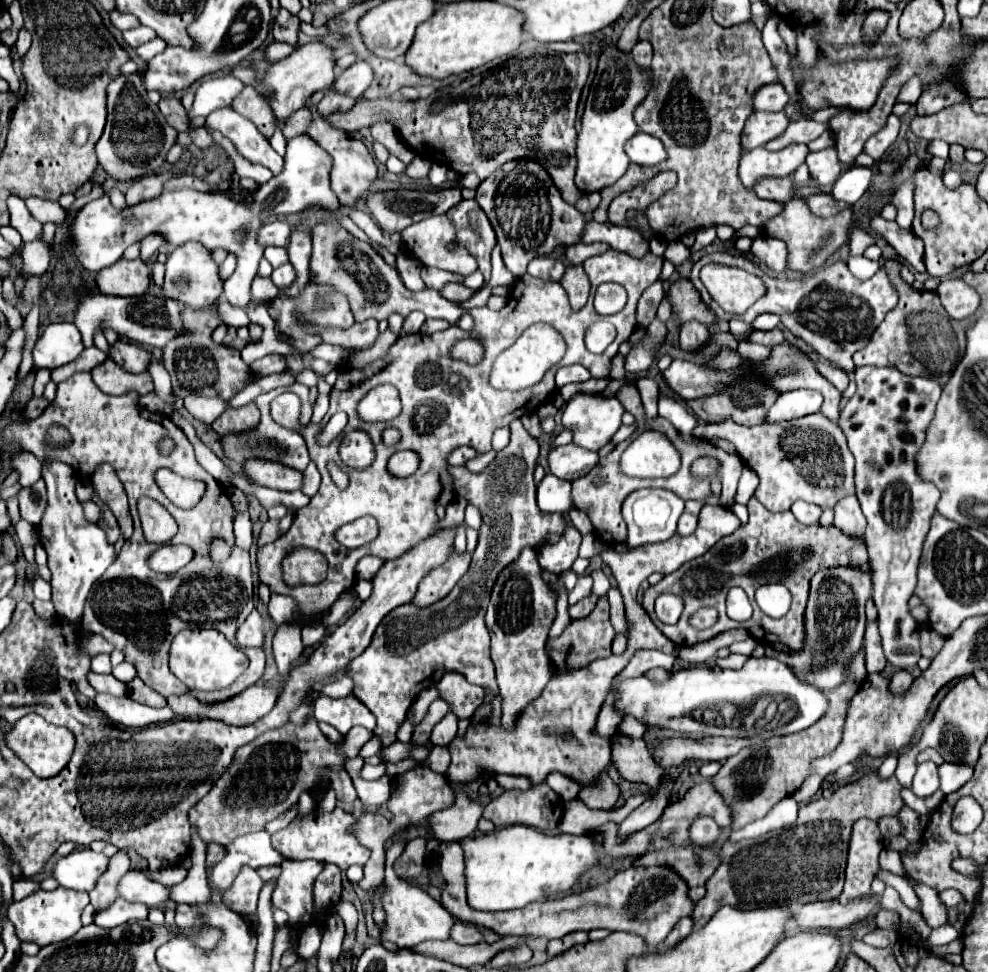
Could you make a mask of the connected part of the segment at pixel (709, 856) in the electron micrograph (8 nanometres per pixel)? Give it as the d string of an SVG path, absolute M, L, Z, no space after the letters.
M691 841L690 846L684 846L684 848L670 848L670 850L644 854L642 858L634 860L632 866L666 866L674 870L690 888L694 888L694 886L704 886L720 862L716 852L704 852L700 856L702 856L704 866L696 870L694 844Z

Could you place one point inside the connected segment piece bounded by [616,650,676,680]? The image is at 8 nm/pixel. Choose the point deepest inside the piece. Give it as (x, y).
(643, 660)

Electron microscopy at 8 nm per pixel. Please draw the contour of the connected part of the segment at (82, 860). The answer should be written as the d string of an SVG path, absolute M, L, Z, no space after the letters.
M82 848L80 852L72 852L56 862L54 878L64 888L90 892L106 870L108 870L108 856L94 852L90 848Z

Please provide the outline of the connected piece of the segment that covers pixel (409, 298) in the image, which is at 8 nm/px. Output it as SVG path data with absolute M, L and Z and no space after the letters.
M318 224L312 228L312 258L310 258L310 270L316 272L316 282L332 284L340 292L344 292L350 300L350 308L356 322L366 322L370 318L374 320L388 320L392 314L400 314L402 318L408 318L410 312L420 310L428 318L444 318L450 324L456 324L462 314L466 314L462 308L458 308L454 302L442 298L436 290L424 288L420 292L412 292L404 286L398 272L390 268L382 256L378 256L368 242L362 242L354 238L348 230L344 230L340 224Z

